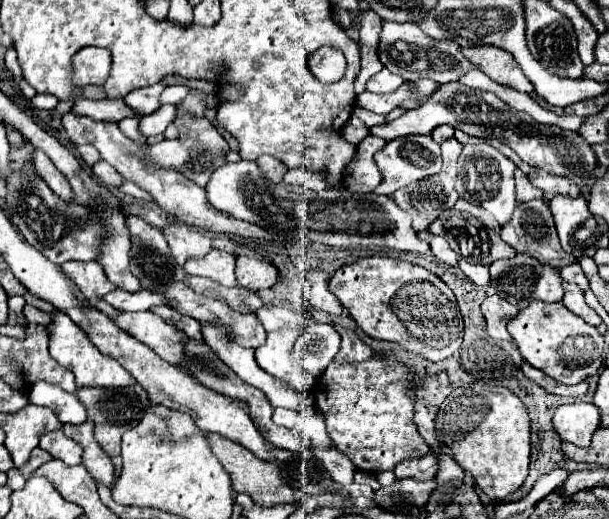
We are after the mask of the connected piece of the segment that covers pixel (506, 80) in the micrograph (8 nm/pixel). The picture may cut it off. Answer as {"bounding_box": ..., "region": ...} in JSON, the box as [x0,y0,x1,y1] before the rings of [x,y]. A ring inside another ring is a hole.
{"bounding_box":[461,47,533,93],"region":[[[461,47],[461,53],[495,83],[523,93],[533,91],[533,85],[525,79],[525,75],[521,75],[521,69],[507,51],[501,51],[499,47]]]}

